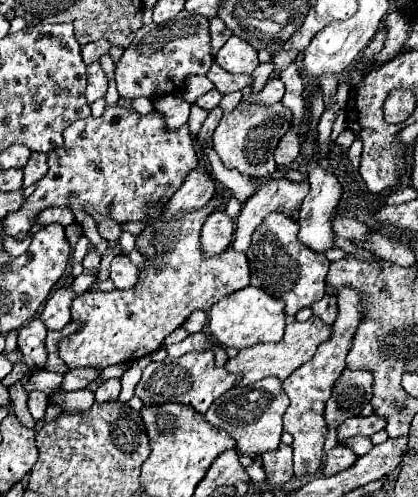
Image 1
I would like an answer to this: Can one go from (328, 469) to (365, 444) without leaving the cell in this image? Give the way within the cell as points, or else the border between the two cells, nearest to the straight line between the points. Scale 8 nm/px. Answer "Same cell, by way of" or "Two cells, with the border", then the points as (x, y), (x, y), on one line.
Two cells, with the border (343, 443), (345, 447), (349, 447), (349, 449), (352, 449), (353, 453), (356, 453), (358, 457)

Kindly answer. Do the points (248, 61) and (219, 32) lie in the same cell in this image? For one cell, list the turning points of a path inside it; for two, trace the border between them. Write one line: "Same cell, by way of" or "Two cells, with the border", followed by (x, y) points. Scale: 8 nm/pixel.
Two cells, with the border (214, 60), (217, 51), (233, 35)

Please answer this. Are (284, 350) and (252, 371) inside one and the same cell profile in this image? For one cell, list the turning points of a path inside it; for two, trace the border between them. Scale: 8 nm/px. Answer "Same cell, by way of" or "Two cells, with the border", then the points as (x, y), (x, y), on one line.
Same cell, by way of (271, 365)

